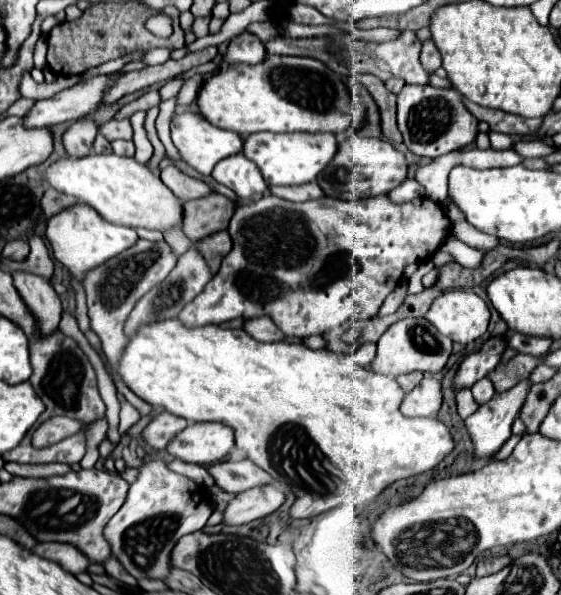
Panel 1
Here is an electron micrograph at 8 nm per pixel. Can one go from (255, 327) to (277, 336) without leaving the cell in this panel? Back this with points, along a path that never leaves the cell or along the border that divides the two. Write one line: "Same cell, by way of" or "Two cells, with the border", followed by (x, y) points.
Same cell, by way of (265, 334)

